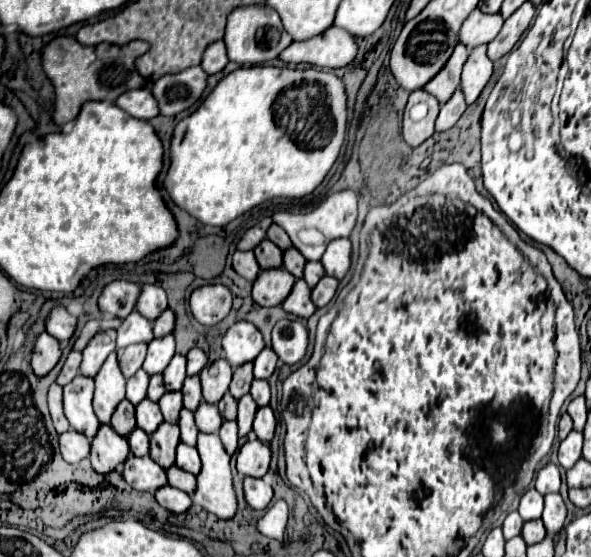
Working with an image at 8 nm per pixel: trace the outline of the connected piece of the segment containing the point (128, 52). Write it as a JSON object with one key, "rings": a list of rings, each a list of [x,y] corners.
{"rings":[[[72,36],[54,38],[44,50],[44,72],[52,80],[56,88],[56,104],[54,104],[54,122],[62,128],[68,122],[74,122],[80,114],[84,102],[90,100],[116,100],[126,90],[142,88],[148,80],[136,70],[136,60],[150,50],[148,42],[134,40],[124,46],[114,44],[98,44],[84,46]]]}

